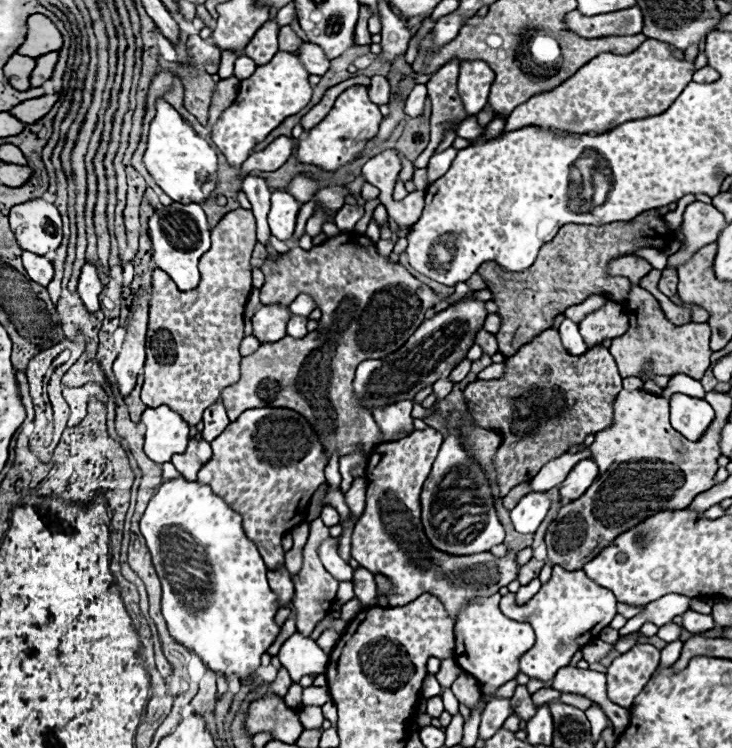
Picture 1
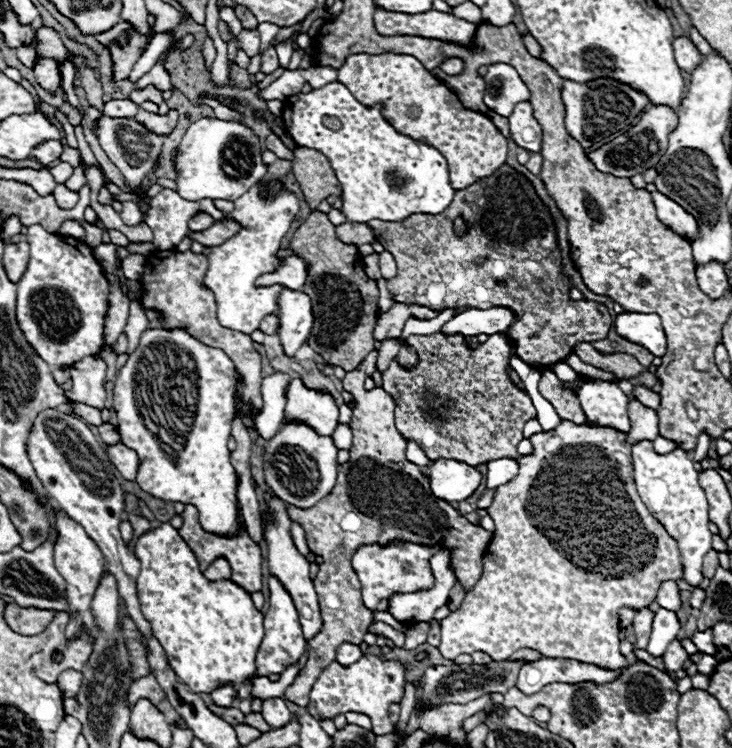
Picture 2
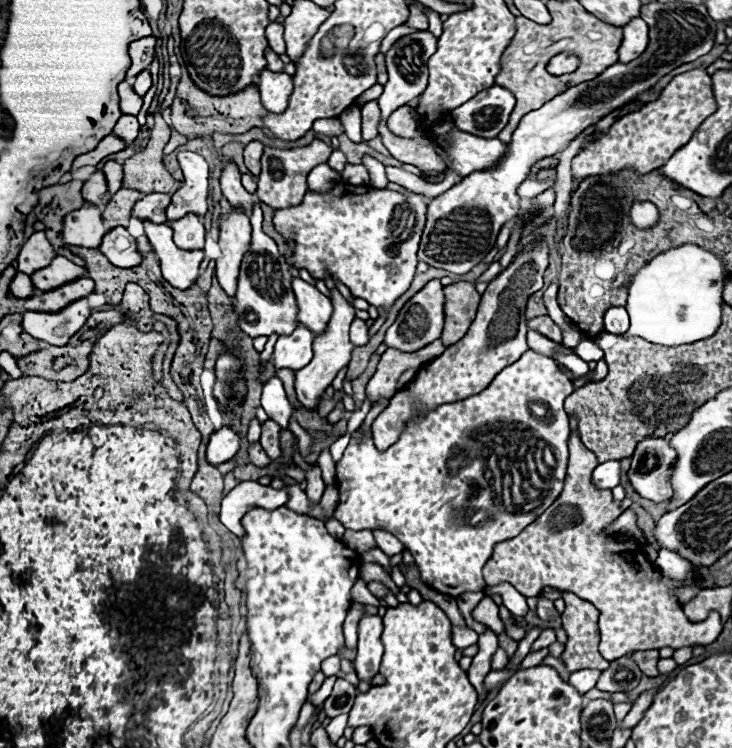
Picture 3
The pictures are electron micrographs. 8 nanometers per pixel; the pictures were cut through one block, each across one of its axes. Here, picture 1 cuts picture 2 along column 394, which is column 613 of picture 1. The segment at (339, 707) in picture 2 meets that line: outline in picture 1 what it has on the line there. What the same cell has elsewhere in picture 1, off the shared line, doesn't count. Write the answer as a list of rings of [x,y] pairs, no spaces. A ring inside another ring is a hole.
[[[636,644],[632,646],[626,654],[620,654],[608,668],[608,698],[624,708],[632,706],[632,700],[636,698],[638,692],[642,692],[642,688],[646,686],[646,682],[650,680],[654,668],[658,668],[660,664],[660,650],[650,646],[650,644]]]

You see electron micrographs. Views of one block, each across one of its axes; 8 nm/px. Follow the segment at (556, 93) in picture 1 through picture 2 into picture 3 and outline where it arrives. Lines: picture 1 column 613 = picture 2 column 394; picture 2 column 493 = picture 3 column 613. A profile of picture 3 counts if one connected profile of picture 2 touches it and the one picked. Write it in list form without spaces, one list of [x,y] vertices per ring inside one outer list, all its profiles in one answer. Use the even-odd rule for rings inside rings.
[[[702,68],[678,74],[662,90],[660,98],[648,102],[636,112],[618,118],[608,132],[588,136],[586,146],[572,158],[572,180],[584,180],[590,176],[620,172],[622,168],[634,168],[636,172],[652,172],[662,166],[686,140],[692,138],[696,128],[714,112],[716,100],[712,94],[710,74]]]

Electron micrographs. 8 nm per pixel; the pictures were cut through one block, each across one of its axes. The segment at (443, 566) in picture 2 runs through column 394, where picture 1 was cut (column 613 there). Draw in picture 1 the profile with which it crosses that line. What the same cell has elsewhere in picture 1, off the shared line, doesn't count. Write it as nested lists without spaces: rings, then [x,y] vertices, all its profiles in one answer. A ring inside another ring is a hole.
[[[554,566],[552,580],[544,584],[540,592],[526,604],[518,604],[516,594],[512,592],[502,596],[500,610],[504,612],[504,616],[530,624],[536,632],[536,644],[520,658],[520,670],[530,678],[550,682],[556,676],[558,668],[568,666],[572,656],[582,646],[590,644],[612,622],[612,618],[618,614],[616,604],[616,596],[610,590],[594,584],[594,580],[590,580],[582,570],[566,572],[560,566]],[[586,632],[586,642],[580,642],[578,638]]]

